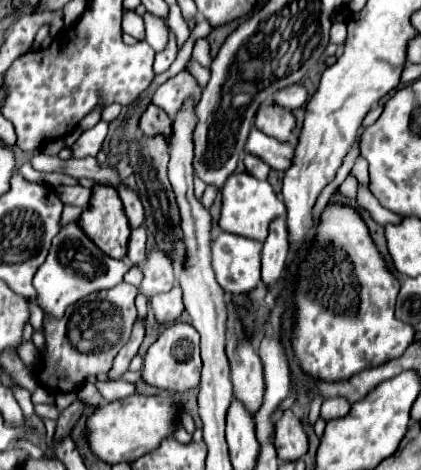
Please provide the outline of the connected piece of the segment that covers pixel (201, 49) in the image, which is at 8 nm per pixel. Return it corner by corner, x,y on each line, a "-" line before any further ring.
197,39
193,46
192,57
202,65
202,67
210,67
212,65
212,57
210,57
210,47
206,45
208,41

